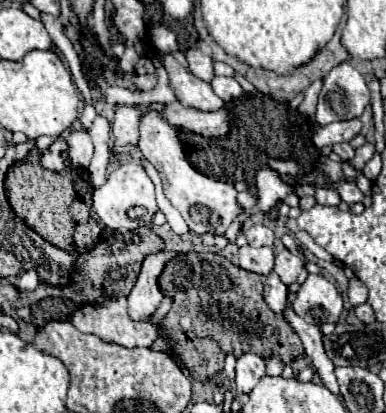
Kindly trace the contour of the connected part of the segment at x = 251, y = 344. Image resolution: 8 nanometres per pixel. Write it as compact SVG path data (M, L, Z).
M178 253L174 259L170 259L164 265L164 271L158 277L158 285L164 297L172 297L172 309L164 317L162 327L158 327L158 339L150 345L150 349L162 351L170 355L172 359L176 359L176 363L182 369L190 371L192 379L196 381L208 381L212 375L216 375L222 369L224 357L228 353L232 353L234 357L240 357L244 353L254 353L262 359L278 357L284 365L302 357L304 347L302 347L300 337L296 335L296 331L290 327L290 323L282 315L274 313L266 305L262 297L264 279L266 277L258 273L250 273L250 271L244 271L232 265L220 253L200 253L200 257L198 253Z

